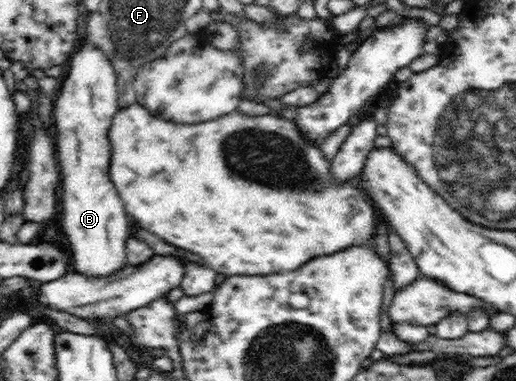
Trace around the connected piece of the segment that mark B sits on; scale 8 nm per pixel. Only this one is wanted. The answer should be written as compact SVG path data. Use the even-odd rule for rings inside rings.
M86 38L81 43L82 46L79 49L76 49L75 53L71 55L70 59L67 62L69 66L68 75L65 77L60 90L56 92L53 97L53 109L52 109L52 122L55 123L55 149L56 149L56 160L58 161L59 171L60 171L60 214L58 215L58 220L63 226L65 236L67 241L71 244L69 249L72 259L74 260L74 271L80 275L85 275L86 277L109 277L113 275L115 271L119 272L119 269L128 266L126 259L126 245L127 241L132 237L131 231L131 219L126 213L124 202L109 176L109 165L111 161L111 142L109 142L109 129L111 129L111 123L113 123L113 115L119 110L117 104L117 98L119 97L118 85L117 85L117 74L115 73L114 67L109 63L107 56L100 50L97 49L94 45L91 45Z

